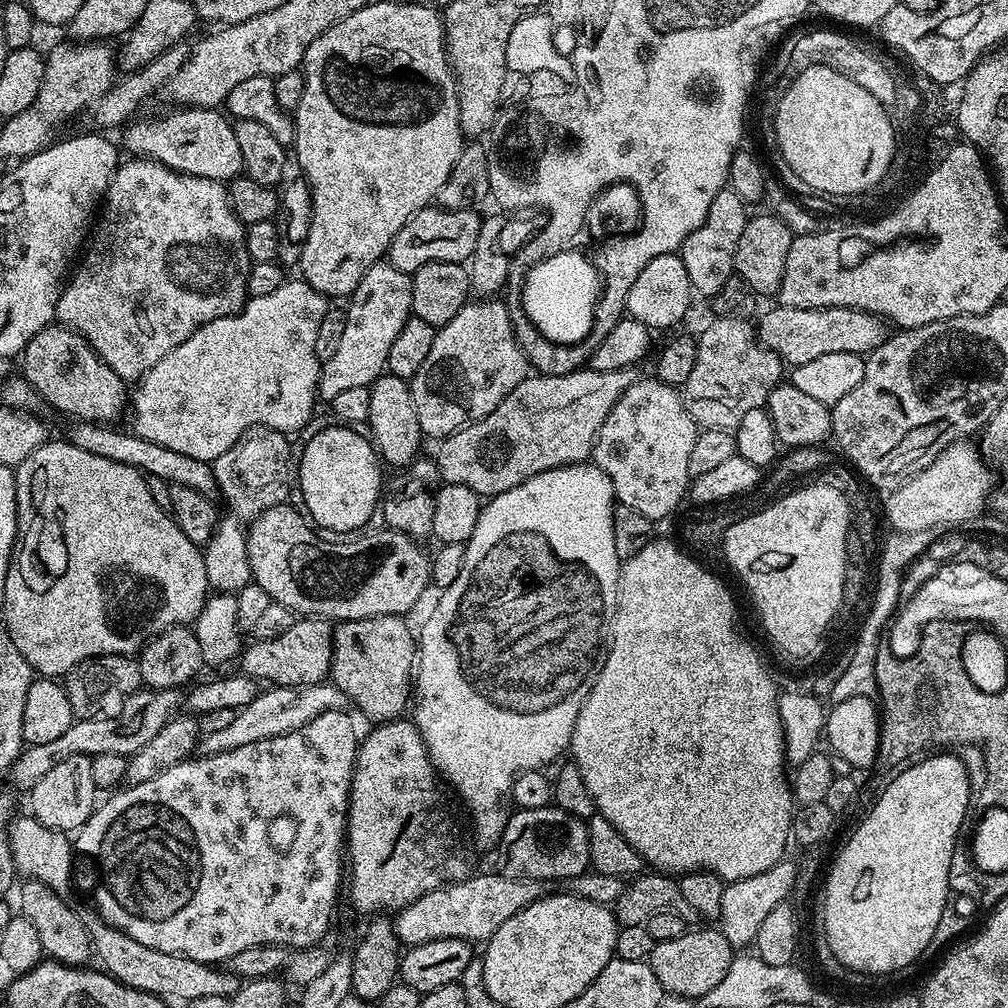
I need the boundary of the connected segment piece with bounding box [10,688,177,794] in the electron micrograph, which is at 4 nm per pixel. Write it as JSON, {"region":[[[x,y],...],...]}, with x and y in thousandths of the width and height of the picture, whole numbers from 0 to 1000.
{"region":[[[142,684],[134,687],[129,692],[125,692],[125,700],[116,710],[104,710],[98,714],[72,713],[69,724],[50,736],[41,738],[29,738],[21,746],[20,751],[12,758],[10,773],[13,783],[21,782],[24,788],[31,787],[32,782],[41,774],[46,767],[54,764],[58,756],[63,756],[70,750],[89,750],[97,748],[121,748],[128,751],[141,740],[149,736],[153,729],[157,728],[163,718],[174,707],[176,688],[172,684]]]}

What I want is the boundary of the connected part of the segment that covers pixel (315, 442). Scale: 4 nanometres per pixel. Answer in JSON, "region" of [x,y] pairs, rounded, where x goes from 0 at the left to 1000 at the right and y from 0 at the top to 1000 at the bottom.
{"region":[[[349,423],[332,424],[321,425],[303,438],[302,449],[296,452],[296,484],[298,480],[301,507],[314,525],[326,524],[329,530],[349,530],[360,525],[360,520],[372,508],[374,511],[379,496],[379,457],[360,428],[357,430]]]}

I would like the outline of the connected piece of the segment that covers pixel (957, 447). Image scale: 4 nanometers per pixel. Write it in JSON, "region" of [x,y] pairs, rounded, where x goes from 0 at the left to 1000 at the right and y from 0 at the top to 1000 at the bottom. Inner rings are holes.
{"region":[[[951,437],[927,453],[918,464],[890,479],[883,493],[885,500],[878,500],[878,503],[882,505],[888,520],[898,526],[953,522],[981,499],[986,488],[983,466],[967,439]]]}

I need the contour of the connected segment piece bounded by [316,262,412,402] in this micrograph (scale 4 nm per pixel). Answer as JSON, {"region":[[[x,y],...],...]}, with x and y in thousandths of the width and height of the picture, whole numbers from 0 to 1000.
{"region":[[[374,260],[370,266],[363,268],[344,302],[337,342],[326,357],[318,360],[317,374],[313,380],[316,396],[321,399],[328,399],[335,391],[351,383],[365,385],[375,374],[382,372],[387,342],[409,313],[406,271],[395,268],[390,262]]]}

